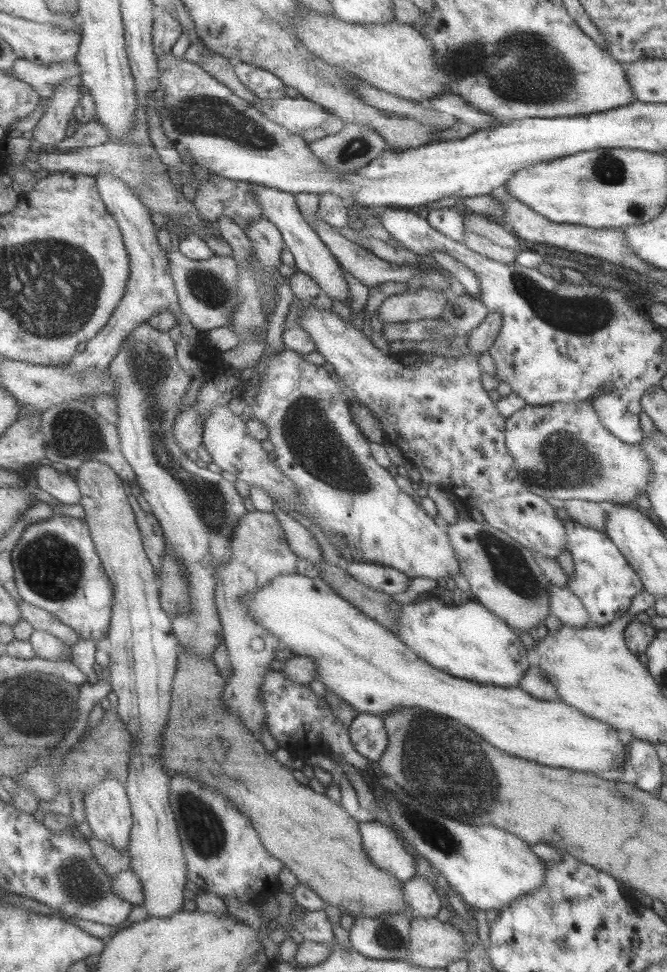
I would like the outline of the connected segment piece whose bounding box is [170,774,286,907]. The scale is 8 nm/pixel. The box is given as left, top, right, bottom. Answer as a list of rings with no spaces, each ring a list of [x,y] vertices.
[[[187,774],[171,778],[172,810],[188,860],[188,877],[203,888],[223,898],[237,898],[251,907],[263,905],[266,896],[277,895],[282,888],[279,874],[286,865],[272,856],[253,824],[226,795],[218,794]]]

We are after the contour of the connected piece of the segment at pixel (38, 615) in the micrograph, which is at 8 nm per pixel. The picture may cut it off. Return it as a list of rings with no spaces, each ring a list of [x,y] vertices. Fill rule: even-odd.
[[[19,599],[18,602],[23,612],[23,619],[29,620],[36,630],[46,630],[53,633],[69,646],[81,639],[82,634],[79,634],[77,630],[65,624],[55,614],[51,614],[49,610],[29,604],[23,599]]]

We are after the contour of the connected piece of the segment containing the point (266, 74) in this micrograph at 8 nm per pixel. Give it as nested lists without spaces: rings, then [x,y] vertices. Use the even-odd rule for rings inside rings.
[[[236,61],[235,65],[241,82],[259,98],[277,100],[287,96],[287,85],[274,72],[245,61]]]

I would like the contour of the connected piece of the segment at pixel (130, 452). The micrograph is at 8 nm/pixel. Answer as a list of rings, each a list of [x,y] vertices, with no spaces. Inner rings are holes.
[[[145,322],[145,324],[142,324],[139,328],[133,331],[128,338],[125,338],[120,352],[114,358],[109,370],[111,375],[114,377],[114,382],[119,390],[119,393],[117,393],[116,396],[118,398],[119,414],[121,416],[121,419],[119,419],[118,432],[120,433],[119,441],[122,445],[123,455],[125,455],[125,458],[127,458],[127,460],[133,465],[138,478],[137,484],[141,485],[144,498],[149,504],[153,514],[155,514],[157,519],[161,521],[161,527],[163,527],[163,534],[165,537],[166,551],[173,553],[173,555],[177,555],[177,559],[185,565],[187,575],[190,576],[192,590],[189,592],[189,595],[193,597],[193,600],[191,600],[191,607],[193,607],[193,610],[191,610],[189,614],[183,614],[183,616],[173,618],[175,634],[177,635],[177,638],[179,638],[181,649],[193,650],[193,653],[197,653],[199,657],[214,657],[215,651],[217,651],[217,649],[219,649],[219,645],[221,645],[221,641],[226,641],[223,622],[220,618],[219,608],[217,608],[217,567],[219,567],[221,563],[225,563],[225,561],[231,557],[231,539],[233,539],[233,533],[235,533],[235,529],[237,529],[237,525],[239,525],[241,517],[248,513],[247,508],[245,508],[245,504],[243,504],[243,495],[241,495],[240,491],[237,490],[236,483],[233,481],[229,482],[227,478],[223,477],[223,474],[213,472],[213,470],[209,470],[207,467],[201,468],[199,464],[195,464],[195,461],[191,460],[191,458],[187,456],[187,452],[182,450],[181,444],[176,438],[175,424],[179,415],[179,406],[181,406],[183,396],[189,392],[189,388],[192,387],[192,383],[195,379],[184,370],[184,367],[181,366],[178,361],[175,340],[173,340],[167,332],[158,330],[151,326],[151,324],[148,324],[148,322]]]

